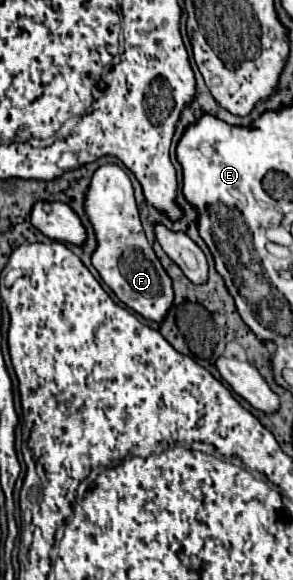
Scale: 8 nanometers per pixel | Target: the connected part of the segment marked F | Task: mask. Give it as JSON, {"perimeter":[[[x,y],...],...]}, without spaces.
{"perimeter":[[[102,164],[90,180],[84,196],[84,212],[94,228],[96,250],[92,252],[92,266],[98,270],[104,284],[134,312],[148,320],[160,322],[174,300],[172,282],[158,262],[152,246],[144,236],[134,192],[126,170],[118,164]]]}

